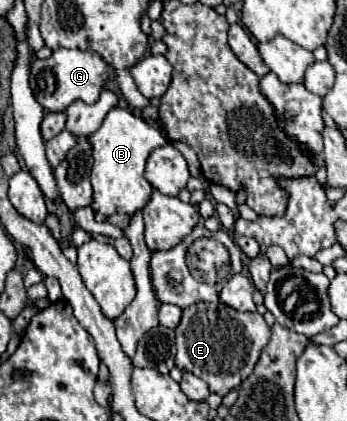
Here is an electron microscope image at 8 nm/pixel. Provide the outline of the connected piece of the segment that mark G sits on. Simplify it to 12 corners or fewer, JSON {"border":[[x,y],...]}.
{"border":[[59,49],[31,63],[29,85],[49,113],[97,101],[109,67]]}

